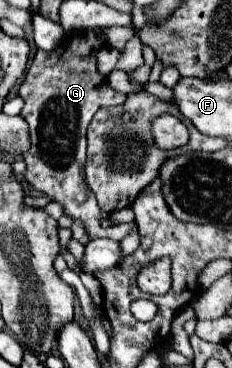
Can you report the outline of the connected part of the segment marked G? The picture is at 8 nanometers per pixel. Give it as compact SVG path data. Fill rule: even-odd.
M96 28L84 30L66 44L52 52L38 50L32 66L28 68L24 82L18 88L18 96L24 100L20 116L30 126L32 148L24 154L26 182L62 204L64 214L84 224L88 238L100 238L100 222L108 218L98 208L98 202L84 182L84 138L86 128L94 112L102 106L114 106L124 102L124 94L114 92L106 80L96 72L96 54L106 46L106 40Z

